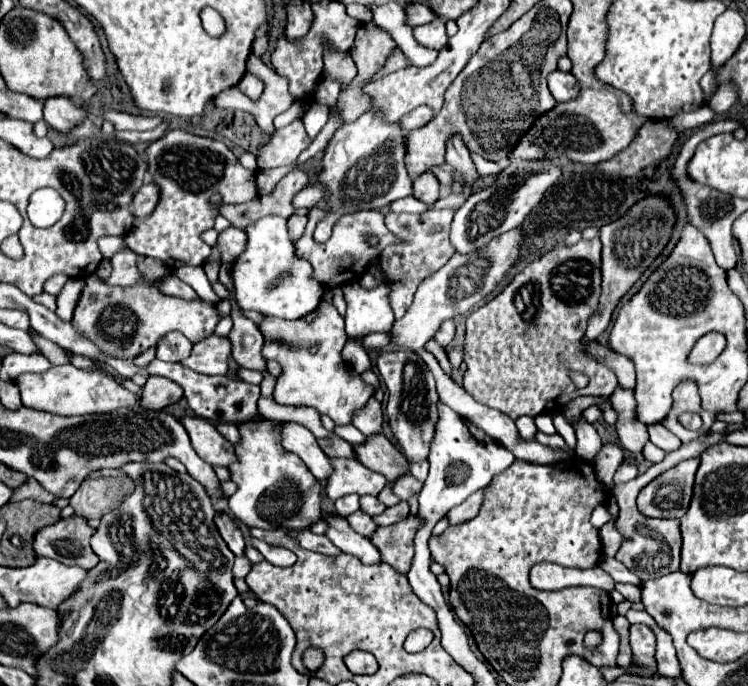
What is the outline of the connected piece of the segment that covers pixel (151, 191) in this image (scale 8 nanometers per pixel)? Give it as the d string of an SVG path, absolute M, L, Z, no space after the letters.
M153 183L143 185L143 187L133 195L131 215L133 215L135 219L147 217L147 215L153 211L153 207L157 205L157 199L159 199L159 189L157 189Z

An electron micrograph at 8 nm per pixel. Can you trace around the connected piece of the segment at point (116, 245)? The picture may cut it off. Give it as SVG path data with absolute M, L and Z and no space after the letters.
M105 235L105 237L99 237L99 249L101 249L101 253L105 255L105 257L113 257L119 249L121 249L121 245L123 245L123 239L121 237L109 237L109 235Z

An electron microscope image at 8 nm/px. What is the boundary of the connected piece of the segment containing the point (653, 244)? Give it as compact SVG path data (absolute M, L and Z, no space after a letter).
M645 197L643 201L633 205L625 217L621 217L615 223L609 223L607 227L601 227L601 243L603 243L601 297L595 315L591 315L589 319L585 337L597 339L607 329L617 301L629 291L629 287L641 277L641 273L653 263L653 259L667 245L673 223L675 223L675 215L663 197Z

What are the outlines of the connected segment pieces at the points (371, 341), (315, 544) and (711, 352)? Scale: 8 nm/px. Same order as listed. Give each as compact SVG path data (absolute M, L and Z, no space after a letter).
M389 332L370 333L362 339L366 349L381 348L390 343Z
M301 531L299 535L295 535L301 543L301 547L309 549L309 551L317 551L317 553L323 553L327 557L335 557L335 555L341 555L343 551L339 551L325 535L315 535L311 531Z
M710 332L697 341L688 360L697 365L710 364L720 355L725 346L726 340L722 340L721 333Z

